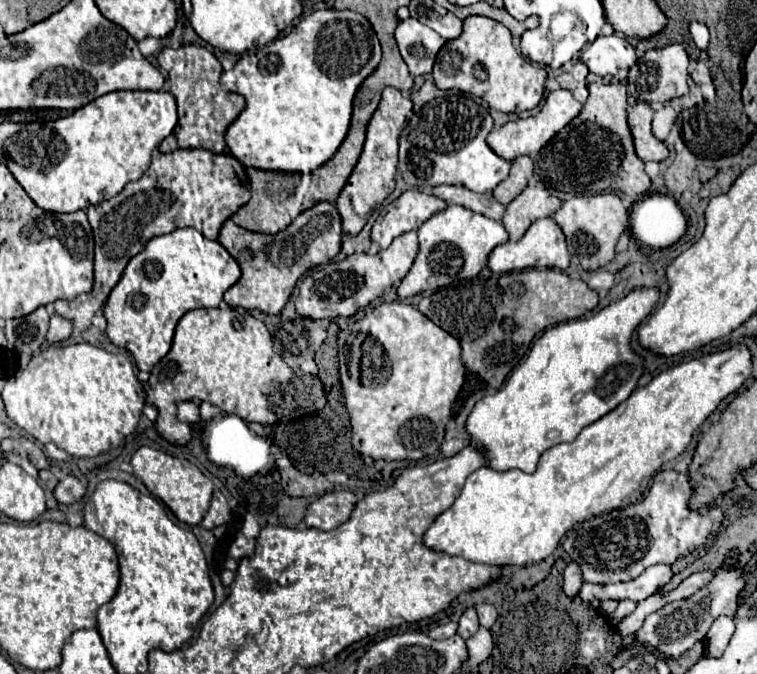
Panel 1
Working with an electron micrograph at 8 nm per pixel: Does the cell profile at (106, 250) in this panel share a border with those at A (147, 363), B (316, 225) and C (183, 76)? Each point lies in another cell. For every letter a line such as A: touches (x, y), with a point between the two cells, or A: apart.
A: touches (147, 244)
B: touches (221, 226)
C: touches (203, 148)

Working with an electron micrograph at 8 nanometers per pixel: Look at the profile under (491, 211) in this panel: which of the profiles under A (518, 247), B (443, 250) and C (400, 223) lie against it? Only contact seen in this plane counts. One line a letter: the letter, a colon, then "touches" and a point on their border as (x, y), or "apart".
A: apart
B: touches (474, 211)
C: touches (439, 198)

